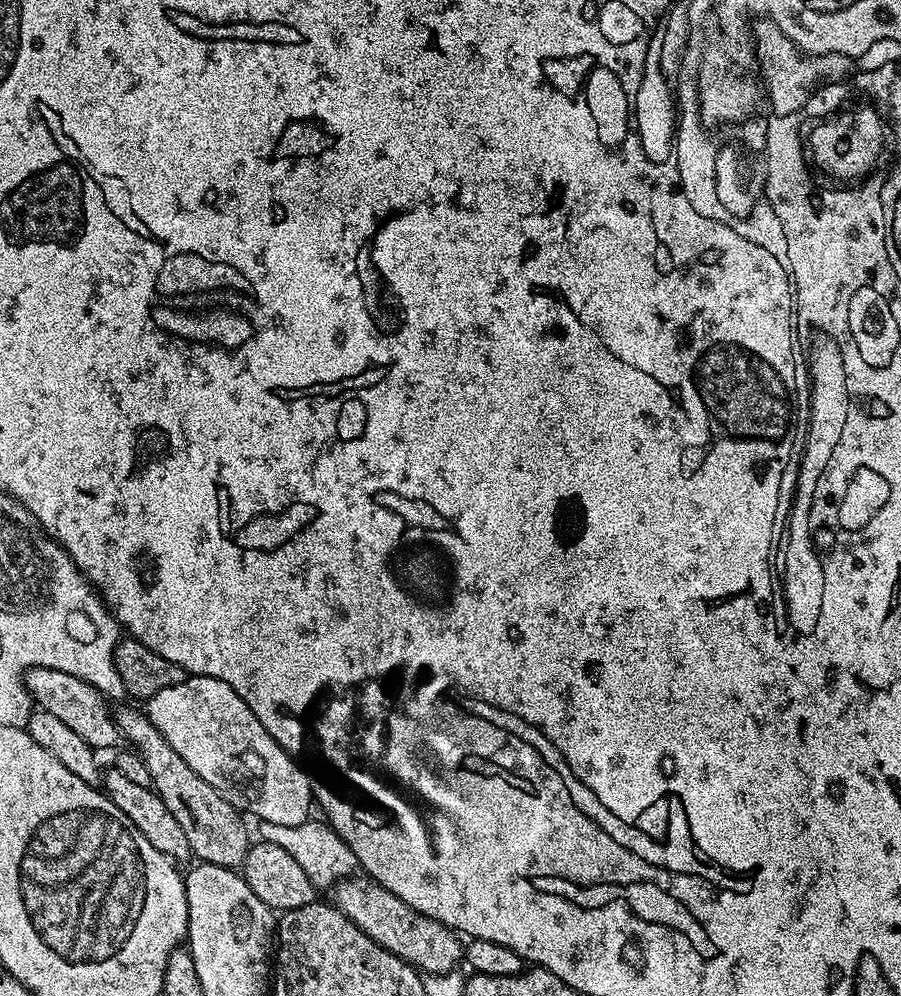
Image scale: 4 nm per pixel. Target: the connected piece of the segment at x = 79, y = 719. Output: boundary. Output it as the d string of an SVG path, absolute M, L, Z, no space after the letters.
M53 668L27 669L23 673L22 684L23 680L29 694L36 699L35 707L66 722L66 726L70 726L70 730L74 730L74 734L78 734L78 738L82 738L82 742L89 744L92 749L115 749L115 744L121 743L122 737L109 701L90 682L82 682L82 678L74 678L74 674L62 674L62 670Z

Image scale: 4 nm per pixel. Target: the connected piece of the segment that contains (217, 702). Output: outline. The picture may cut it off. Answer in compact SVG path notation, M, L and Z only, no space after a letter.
M189 675L178 686L154 694L146 702L146 711L158 734L178 750L186 766L198 778L206 778L237 812L274 822L274 826L298 826L310 819L308 811L314 808L310 776L296 765L297 757L274 742L250 706L226 682Z

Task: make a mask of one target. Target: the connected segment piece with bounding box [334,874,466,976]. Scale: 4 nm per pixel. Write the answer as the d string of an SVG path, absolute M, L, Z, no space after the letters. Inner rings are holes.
M357 874L349 876L347 880L341 880L334 889L334 895L336 895L336 900L334 899L336 909L346 918L350 918L350 922L354 922L354 926L358 926L362 934L366 934L371 940L378 942L378 946L402 958L411 968L421 973L445 976L459 965L456 964L459 960L461 963L465 955L466 948L461 937L451 928L447 928L434 918L426 918L418 914L418 910L406 906L402 898L394 898L390 890L386 890L378 882L367 879L363 875Z

